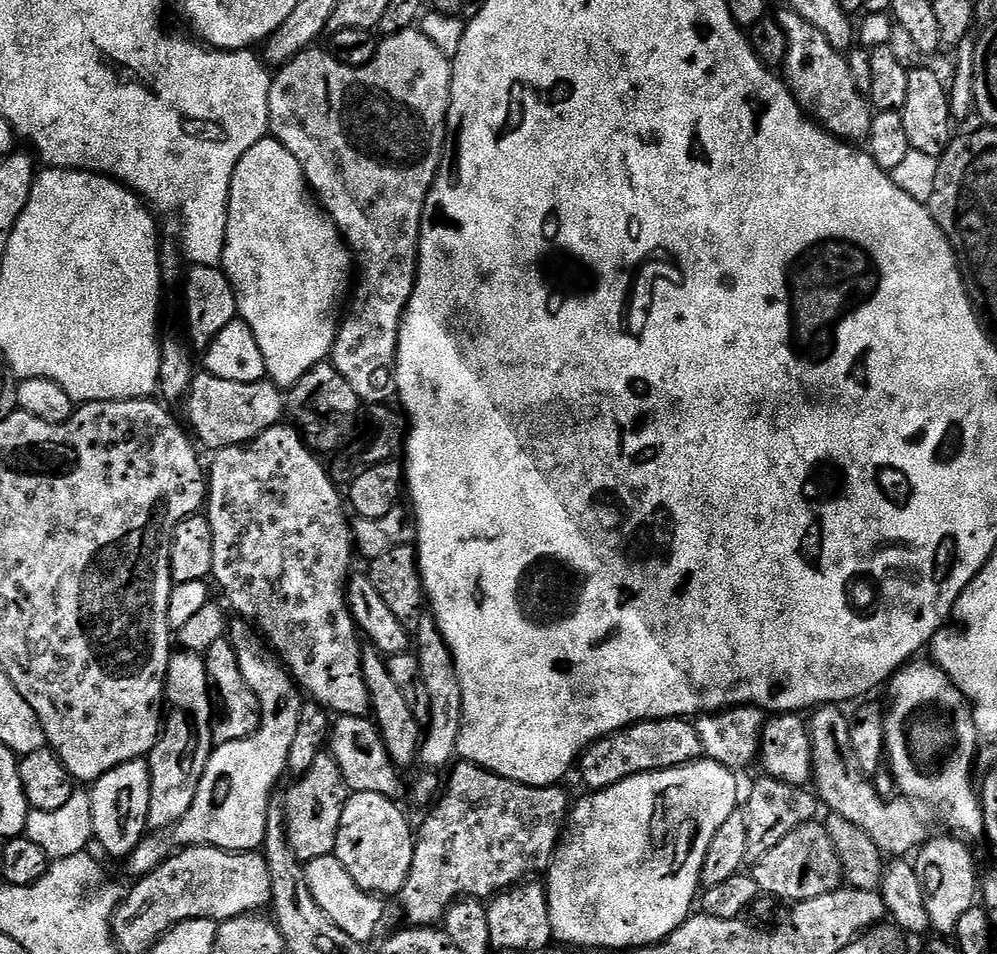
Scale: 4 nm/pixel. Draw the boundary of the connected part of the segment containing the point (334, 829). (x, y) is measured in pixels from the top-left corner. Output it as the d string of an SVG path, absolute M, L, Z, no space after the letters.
M325 750L318 754L314 759L314 764L295 783L297 784L288 792L288 798L284 798L282 802L288 841L294 854L302 862L333 855L338 842L338 826L342 826L342 810L346 810L346 802L350 793L346 786L346 778L342 778L342 770L338 768L338 762L332 757L331 751Z

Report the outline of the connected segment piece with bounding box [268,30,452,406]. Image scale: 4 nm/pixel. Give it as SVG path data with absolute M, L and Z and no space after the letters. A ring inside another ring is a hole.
M420 30L400 32L397 36L381 39L373 60L359 68L344 65L336 60L328 50L319 52L318 49L319 47L313 46L306 52L298 53L291 62L283 65L273 75L270 86L270 118L268 122L271 135L275 140L282 142L282 146L286 146L286 150L290 150L290 154L294 154L294 158L298 158L298 162L308 179L309 188L312 189L316 199L324 205L333 222L340 227L341 234L344 235L348 247L354 253L354 260L359 271L360 268L364 271L361 276L359 273L358 283L354 288L356 301L353 302L348 316L346 312L340 329L336 332L336 341L332 347L330 362L336 367L338 374L342 374L342 378L346 378L346 382L350 382L350 386L354 386L354 390L359 394L361 401L375 406L391 401L391 396L392 399L394 396L398 334L400 333L400 324L404 321L404 311L416 285L416 269L420 251L420 223L424 213L424 203L434 186L440 164L444 161L444 146L448 143L448 107L452 93L452 62L449 56L442 54L442 50L438 50L438 46L434 46L434 42L430 42L430 38L426 38L423 31Z

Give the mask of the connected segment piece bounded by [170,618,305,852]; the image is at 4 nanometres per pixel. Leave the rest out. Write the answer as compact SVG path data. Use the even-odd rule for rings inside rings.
M236 618L230 624L230 639L238 654L238 664L242 666L242 678L246 678L246 686L254 690L260 703L260 725L254 734L241 740L231 740L225 744L217 743L212 756L206 762L206 770L202 774L202 782L198 786L198 794L194 794L194 802L190 802L190 810L171 829L170 836L180 848L191 848L197 844L210 844L227 852L255 852L263 845L266 834L266 818L268 808L274 802L272 791L276 783L289 771L288 759L294 738L297 737L299 715L305 701L301 689L291 672L284 666L284 661L268 647L263 636L253 625L243 618Z

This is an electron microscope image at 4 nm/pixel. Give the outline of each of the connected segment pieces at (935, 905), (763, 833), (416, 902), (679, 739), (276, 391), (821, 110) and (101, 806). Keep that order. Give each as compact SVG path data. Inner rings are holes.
M952 834L933 835L915 853L916 873L922 882L926 898L926 910L930 914L932 932L936 934L955 933L958 918L966 910L974 907L978 900L978 876L976 880L976 860L963 839Z
M765 775L763 779L746 792L746 800L748 796L746 854L748 860L752 862L762 858L762 854L767 854L769 850L774 850L774 846L778 846L778 842L782 842L786 834L798 830L798 826L813 823L817 819L818 797L815 791L798 784L787 784L781 780L775 780L770 775Z
M467 762L457 763L448 774L442 795L431 805L432 813L415 833L410 874L406 886L398 893L398 900L404 903L404 912L408 915L407 923L412 926L439 925L448 908L458 899L475 898L487 902L504 889L535 877L535 872L547 873L570 815L570 799L563 787L539 788L514 782Z
M671 716L661 720L641 720L639 724L631 724L620 732L615 732L609 736L604 736L601 740L595 740L594 743L584 750L583 756L578 761L580 776L584 779L585 789L592 792L601 792L618 782L622 782L631 776L646 774L647 772L661 772L677 768L683 764L689 764L704 756L704 746L702 738L698 736L698 730L691 719Z
M201 371L188 388L187 404L195 439L211 450L227 448L229 444L248 444L281 423L286 416L285 393L267 378L258 382L229 382Z
M787 6L781 8L774 18L786 34L788 53L784 59L782 79L792 92L792 97L809 117L819 121L824 131L845 142L867 141L871 134L874 109L867 95L855 85L847 55L835 48L822 30L806 22L806 18Z
M147 759L131 760L98 778L90 788L93 808L93 837L102 844L105 857L127 861L132 851L146 838L150 814L150 770Z

